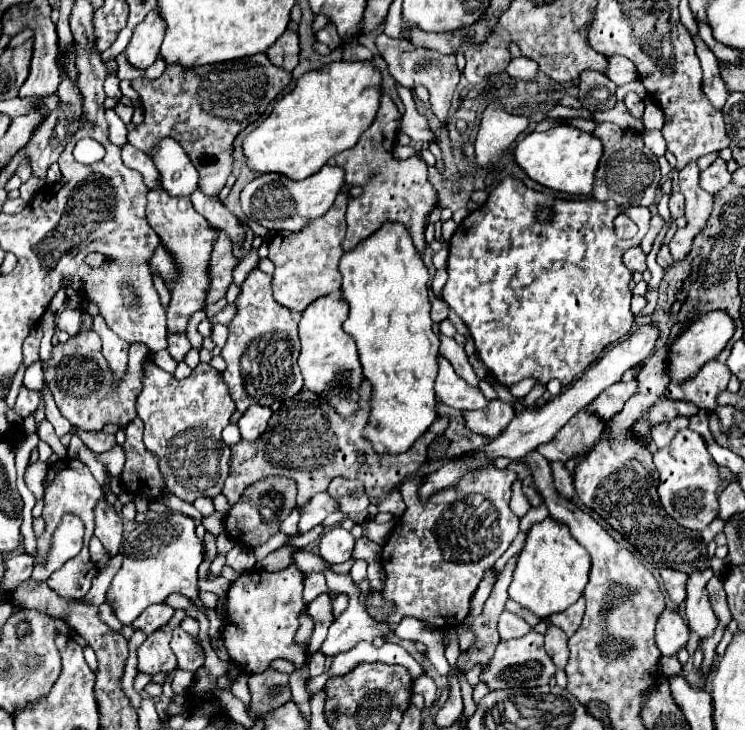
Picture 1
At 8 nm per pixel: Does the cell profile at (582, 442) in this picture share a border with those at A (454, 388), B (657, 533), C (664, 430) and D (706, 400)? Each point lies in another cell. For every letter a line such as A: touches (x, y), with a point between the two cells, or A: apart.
A: apart
B: touches (597, 441)
C: apart
D: apart

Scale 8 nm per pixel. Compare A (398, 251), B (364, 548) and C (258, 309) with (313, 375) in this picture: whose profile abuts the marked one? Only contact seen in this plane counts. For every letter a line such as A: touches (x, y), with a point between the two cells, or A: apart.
A: touches (351, 335)
B: apart
C: touches (299, 351)

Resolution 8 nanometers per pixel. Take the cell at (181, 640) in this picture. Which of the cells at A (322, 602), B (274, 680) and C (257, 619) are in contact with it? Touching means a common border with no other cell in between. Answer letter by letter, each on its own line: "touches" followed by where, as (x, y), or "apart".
A: apart
B: apart
C: apart

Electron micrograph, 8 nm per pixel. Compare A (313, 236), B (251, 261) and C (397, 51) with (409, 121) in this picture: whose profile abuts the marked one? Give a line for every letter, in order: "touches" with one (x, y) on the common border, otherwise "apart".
A: apart
B: apart
C: touches (405, 87)

